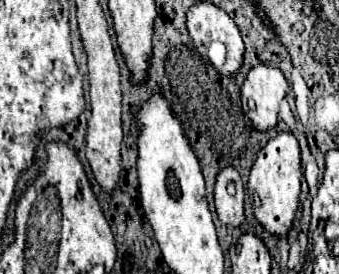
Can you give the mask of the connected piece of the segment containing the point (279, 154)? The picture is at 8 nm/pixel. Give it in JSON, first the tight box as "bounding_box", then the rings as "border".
{"bounding_box":[248,132,300,236],"border":[[[280,132],[258,152],[248,180],[248,194],[254,204],[254,216],[258,222],[276,236],[284,236],[290,226],[298,206],[300,196],[300,144],[292,132]]]}

